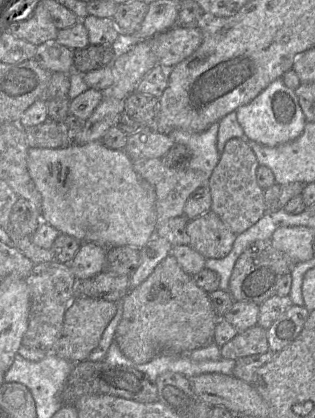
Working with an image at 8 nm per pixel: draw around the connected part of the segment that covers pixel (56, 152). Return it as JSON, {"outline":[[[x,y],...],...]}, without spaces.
{"outline":[[[100,141],[59,148],[30,147],[27,166],[42,196],[42,221],[61,233],[105,248],[127,245],[138,250],[155,236],[155,189],[137,174],[124,149],[114,150]]]}

